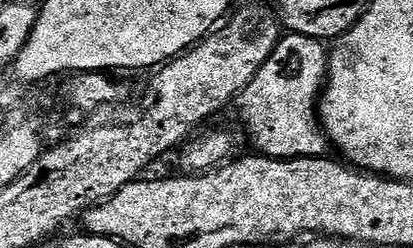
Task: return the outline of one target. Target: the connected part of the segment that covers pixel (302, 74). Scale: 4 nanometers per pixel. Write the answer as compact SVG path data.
M292 32L284 35L278 46L269 54L265 66L257 70L253 82L245 86L245 90L237 97L239 104L239 116L255 143L254 151L264 156L271 156L274 160L300 160L310 156L326 157L328 155L329 141L327 133L323 131L319 123L317 105L321 99L321 93L327 82L327 57L328 49L324 41L314 40L305 34Z

